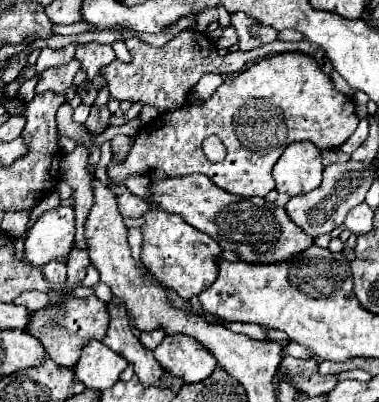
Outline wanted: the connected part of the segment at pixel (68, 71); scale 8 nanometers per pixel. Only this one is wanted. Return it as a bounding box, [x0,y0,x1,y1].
[35,60,79,94]

